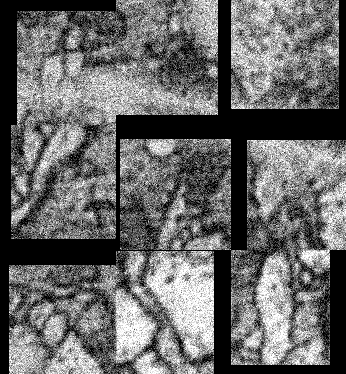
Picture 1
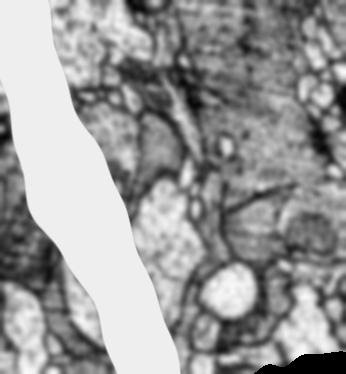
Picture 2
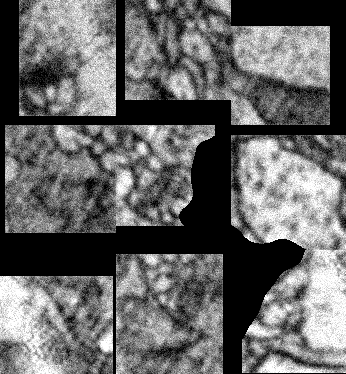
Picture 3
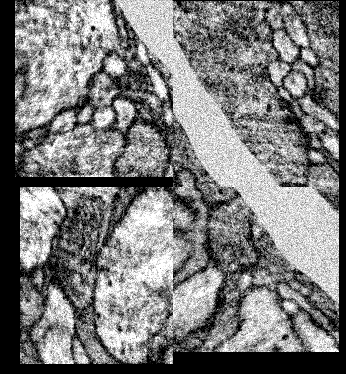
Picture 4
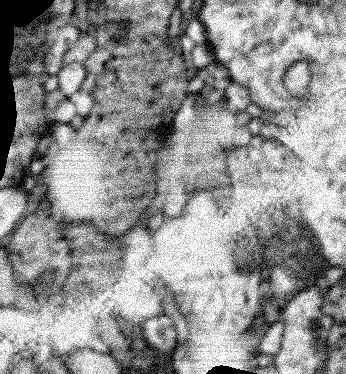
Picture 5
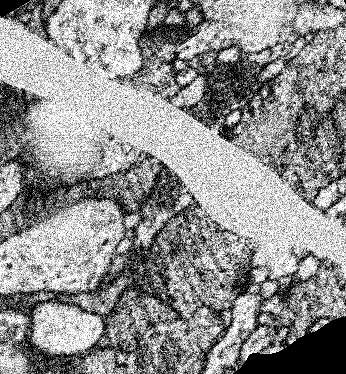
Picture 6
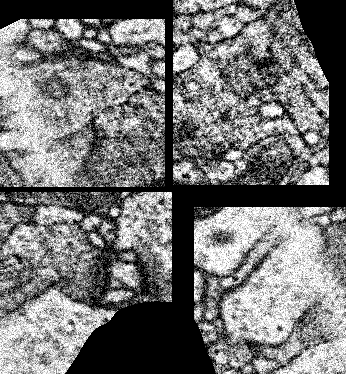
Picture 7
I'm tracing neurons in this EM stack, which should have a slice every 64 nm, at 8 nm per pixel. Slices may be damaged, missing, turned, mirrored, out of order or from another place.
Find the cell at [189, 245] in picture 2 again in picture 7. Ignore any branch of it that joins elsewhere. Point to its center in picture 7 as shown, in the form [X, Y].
[262, 310]

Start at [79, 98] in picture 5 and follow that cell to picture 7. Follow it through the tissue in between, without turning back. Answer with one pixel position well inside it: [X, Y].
[185, 57]

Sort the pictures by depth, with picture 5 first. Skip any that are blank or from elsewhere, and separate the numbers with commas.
5, 4, 2, 6, 1, 3, 7

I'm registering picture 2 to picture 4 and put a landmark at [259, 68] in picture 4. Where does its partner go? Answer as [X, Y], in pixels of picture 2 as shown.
[289, 79]

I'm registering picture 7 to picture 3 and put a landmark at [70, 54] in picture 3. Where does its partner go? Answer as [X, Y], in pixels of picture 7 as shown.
[91, 249]

